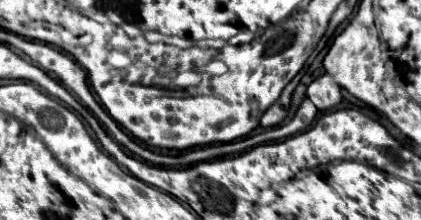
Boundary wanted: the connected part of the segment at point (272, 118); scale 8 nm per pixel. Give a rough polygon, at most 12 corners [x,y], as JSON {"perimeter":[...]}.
{"perimeter":[[274,103],[262,115],[262,127],[276,127],[286,117],[286,109]]}

